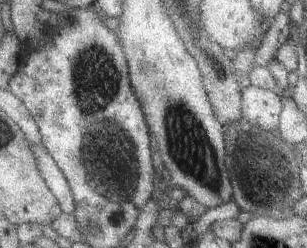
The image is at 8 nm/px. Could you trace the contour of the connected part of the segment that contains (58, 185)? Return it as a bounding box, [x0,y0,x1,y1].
[32,143,77,215]

